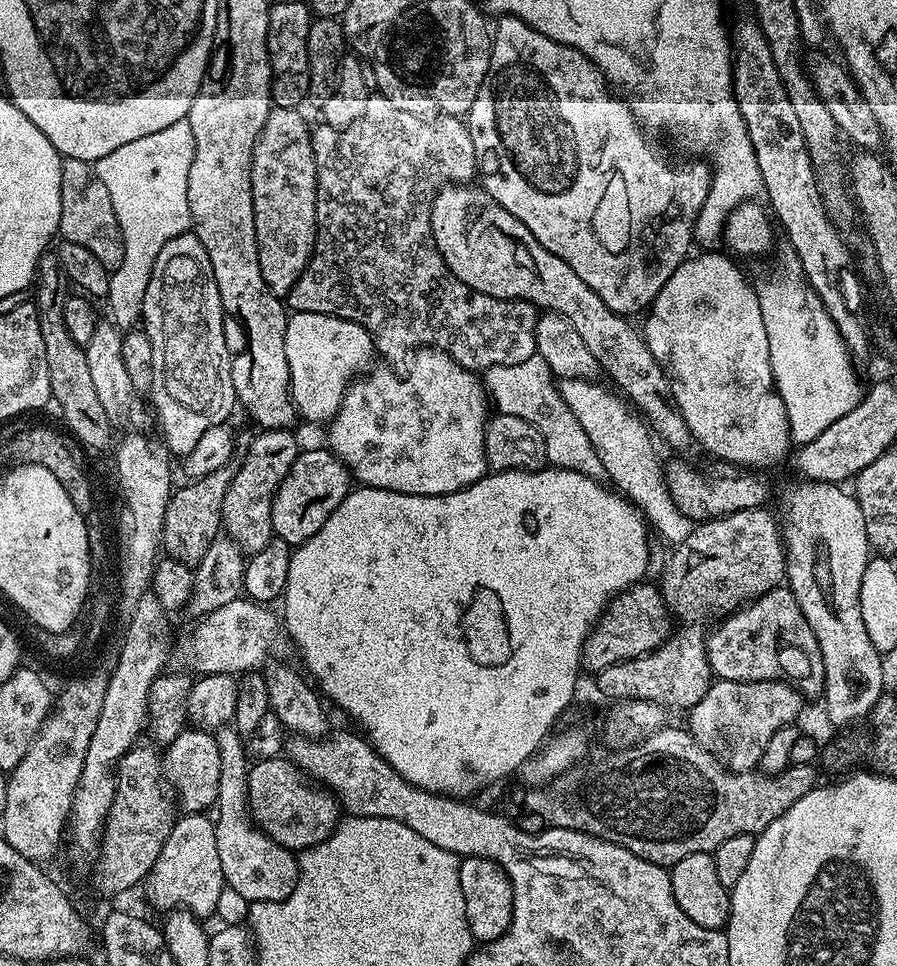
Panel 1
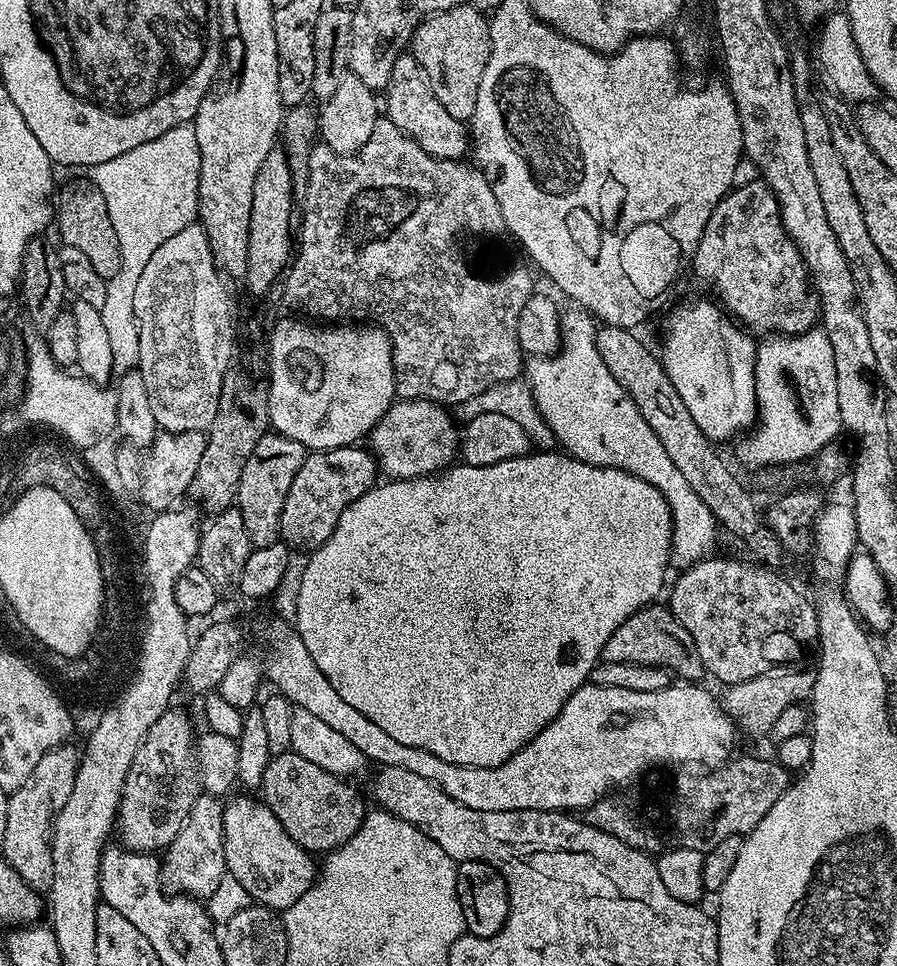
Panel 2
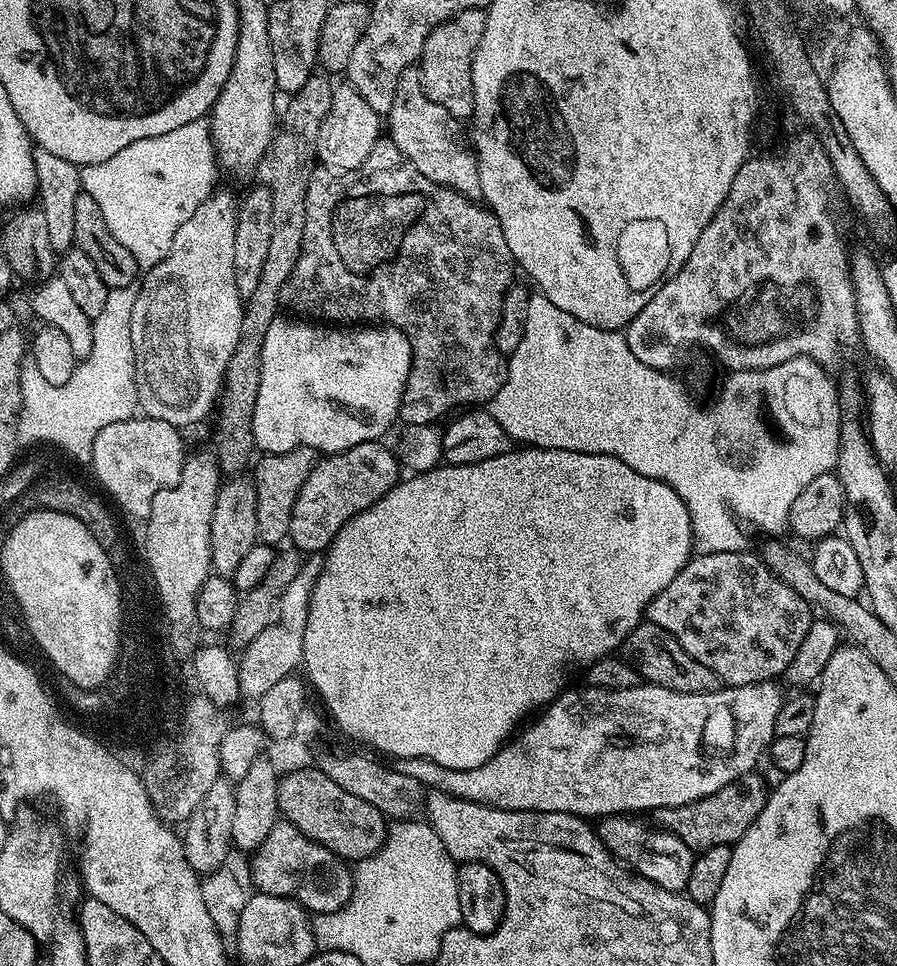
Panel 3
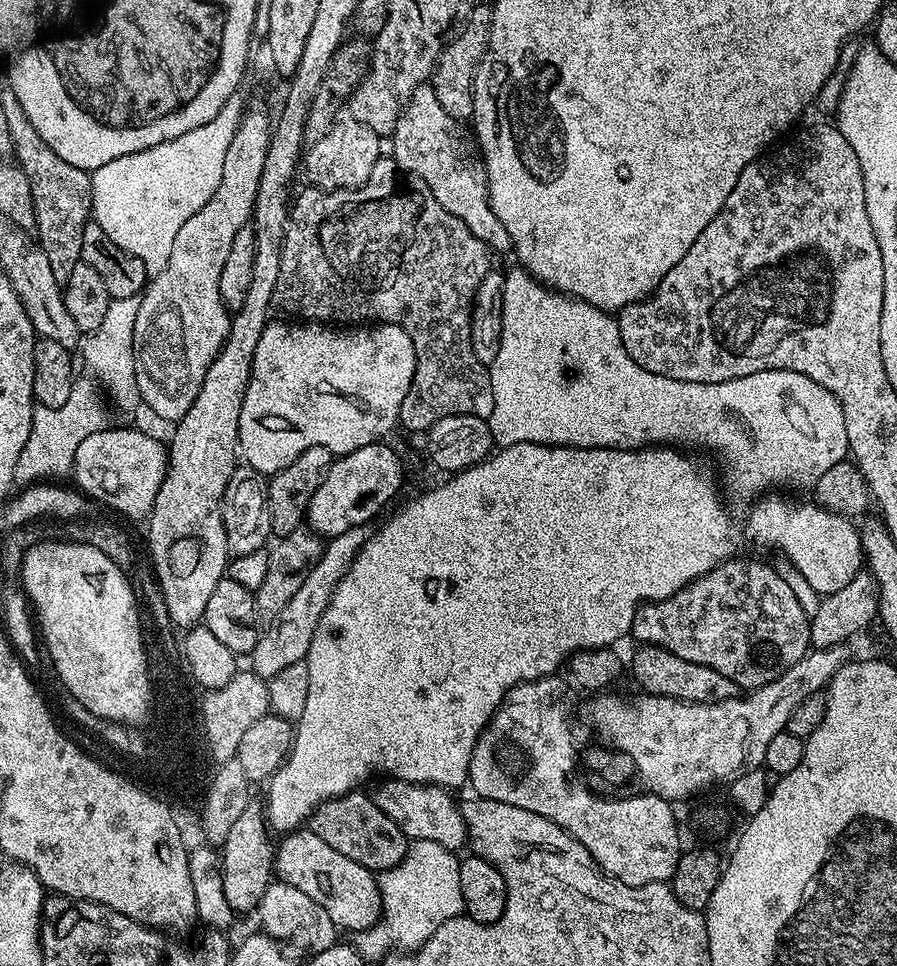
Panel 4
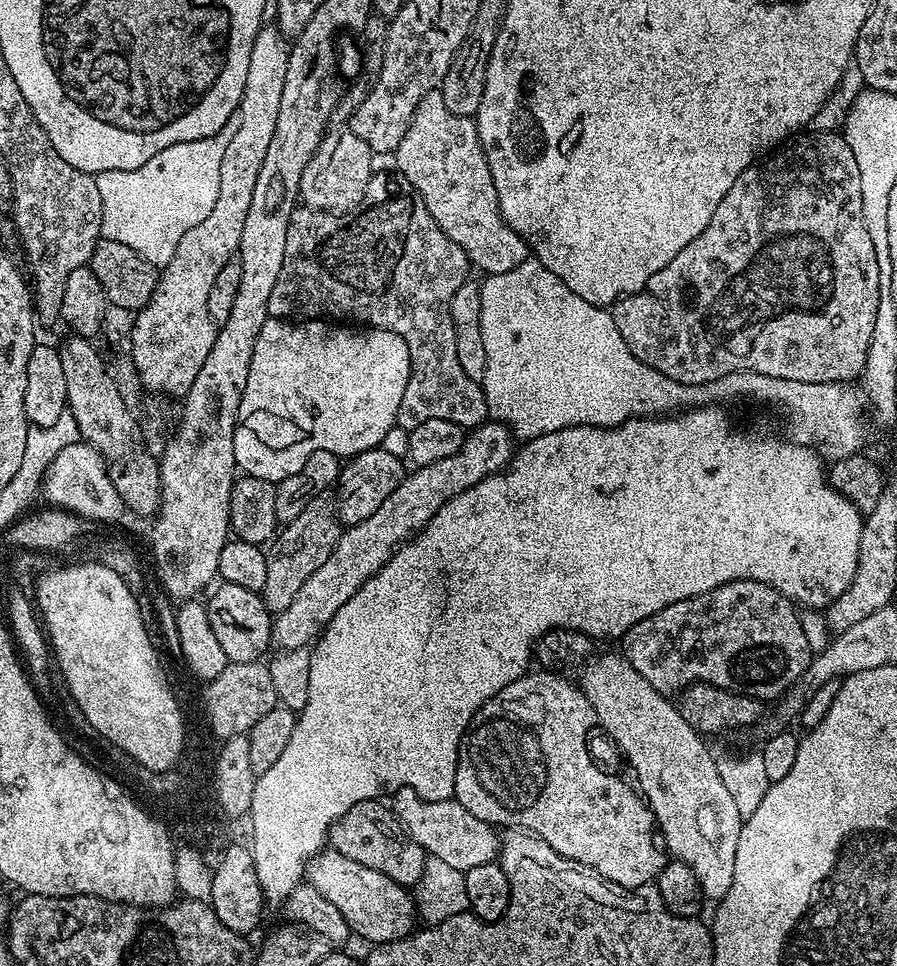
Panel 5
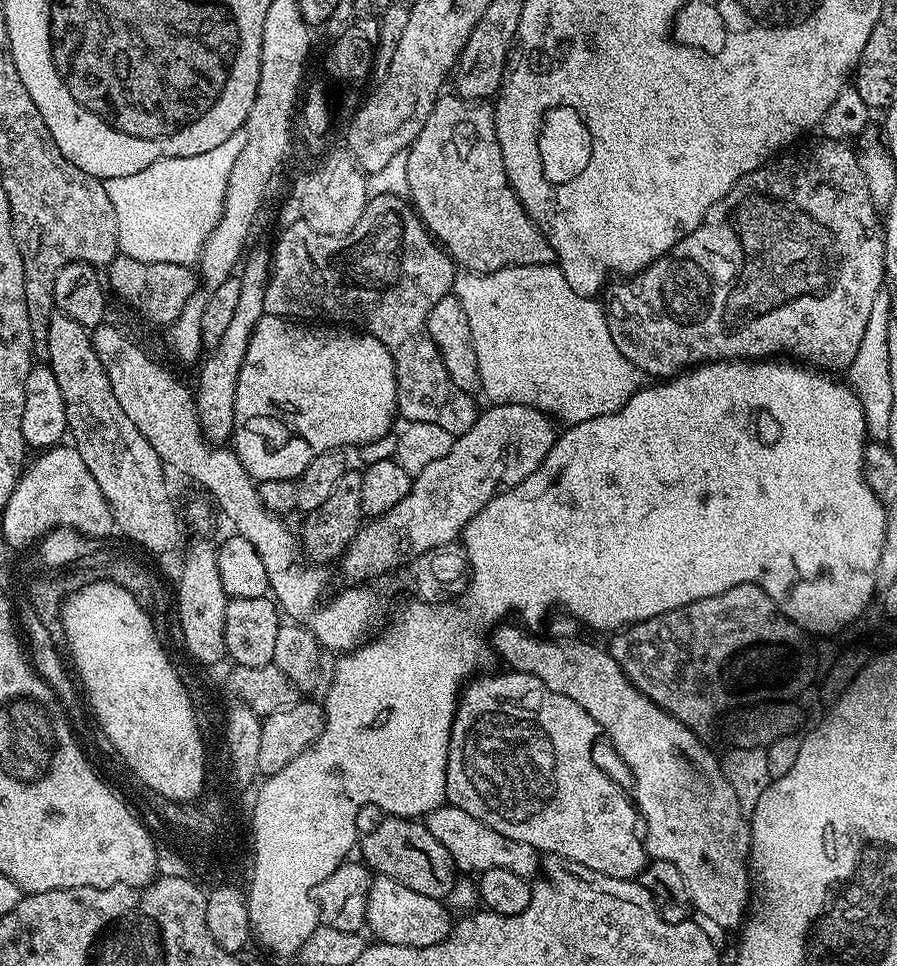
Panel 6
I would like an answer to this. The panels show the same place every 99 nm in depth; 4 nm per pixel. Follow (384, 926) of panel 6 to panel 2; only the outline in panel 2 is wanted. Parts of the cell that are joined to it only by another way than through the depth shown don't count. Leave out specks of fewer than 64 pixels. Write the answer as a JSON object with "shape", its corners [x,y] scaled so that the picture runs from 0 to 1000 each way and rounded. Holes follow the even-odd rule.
{"shape":[[[279,822],[268,823],[272,824],[260,823],[250,833],[250,898],[253,906],[263,909],[280,931],[293,939],[315,942],[328,938],[328,934],[332,934],[332,930],[337,930],[337,925],[341,925],[351,913],[355,906],[353,891],[348,891],[351,890],[349,883],[332,876],[332,872],[319,863],[314,851],[310,851],[298,832],[289,827],[283,828]]]}

